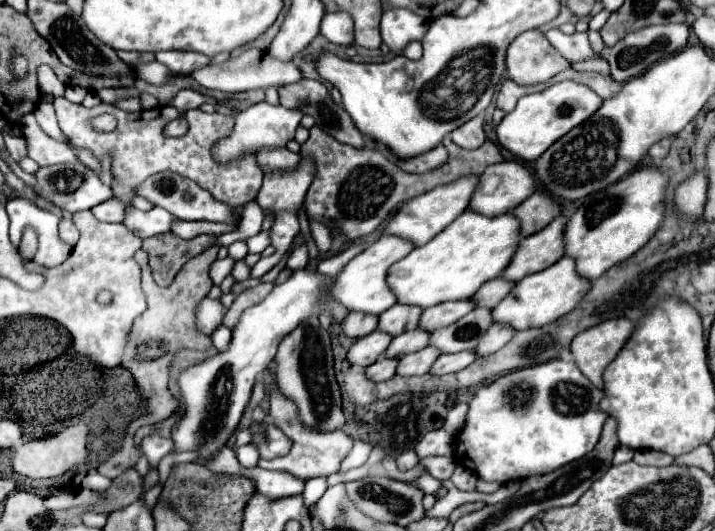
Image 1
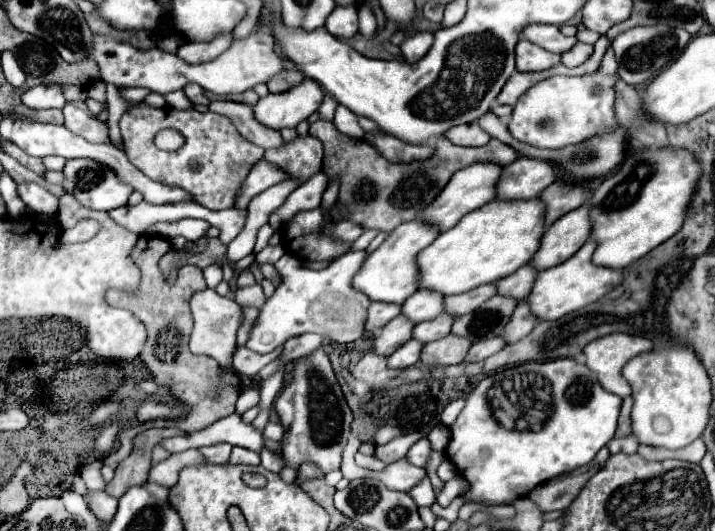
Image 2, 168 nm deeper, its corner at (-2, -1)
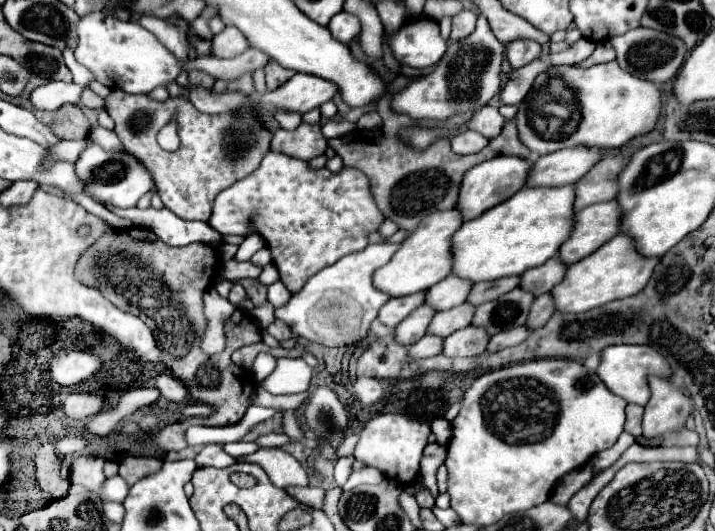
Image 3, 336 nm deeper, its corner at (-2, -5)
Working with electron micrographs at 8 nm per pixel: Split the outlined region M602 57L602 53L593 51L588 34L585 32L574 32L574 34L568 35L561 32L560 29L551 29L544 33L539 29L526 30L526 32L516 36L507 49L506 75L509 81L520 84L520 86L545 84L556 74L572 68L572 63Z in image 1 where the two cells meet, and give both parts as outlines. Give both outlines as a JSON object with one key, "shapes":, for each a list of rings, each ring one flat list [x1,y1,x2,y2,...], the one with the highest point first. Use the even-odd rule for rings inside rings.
{"shapes":[[[539,29,526,30,512,40,505,58,509,81,520,86,546,83,556,74,572,68,572,62,549,43]],[[551,29,548,32,544,32,544,34,549,39,549,43,568,62,584,62,603,57,602,53,593,51,588,40,588,34,585,32,574,32,574,34,568,35,561,32,560,29]]]}

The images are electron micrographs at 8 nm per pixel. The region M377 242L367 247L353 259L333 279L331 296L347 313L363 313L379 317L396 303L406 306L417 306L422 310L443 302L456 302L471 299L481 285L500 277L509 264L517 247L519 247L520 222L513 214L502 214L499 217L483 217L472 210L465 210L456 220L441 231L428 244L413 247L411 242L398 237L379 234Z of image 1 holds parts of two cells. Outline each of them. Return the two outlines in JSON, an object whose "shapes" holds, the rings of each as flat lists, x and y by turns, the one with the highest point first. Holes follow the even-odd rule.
{"shapes":[[[465,210,428,244,413,247,407,256,395,261,389,268,386,282,395,295,396,303,417,306,422,310,443,304,443,302,468,300,485,282,500,277,519,247,520,240,520,222,519,219,513,217,513,214,488,218,472,212,472,210]],[[382,233,379,235,381,238,377,242,373,242,371,246,370,243,367,244,367,247,349,260,333,279,330,295,347,313,363,313,379,317,379,314,396,304,395,295,386,282,387,273,395,261,401,260,413,250,413,246,411,242,398,237]]]}

